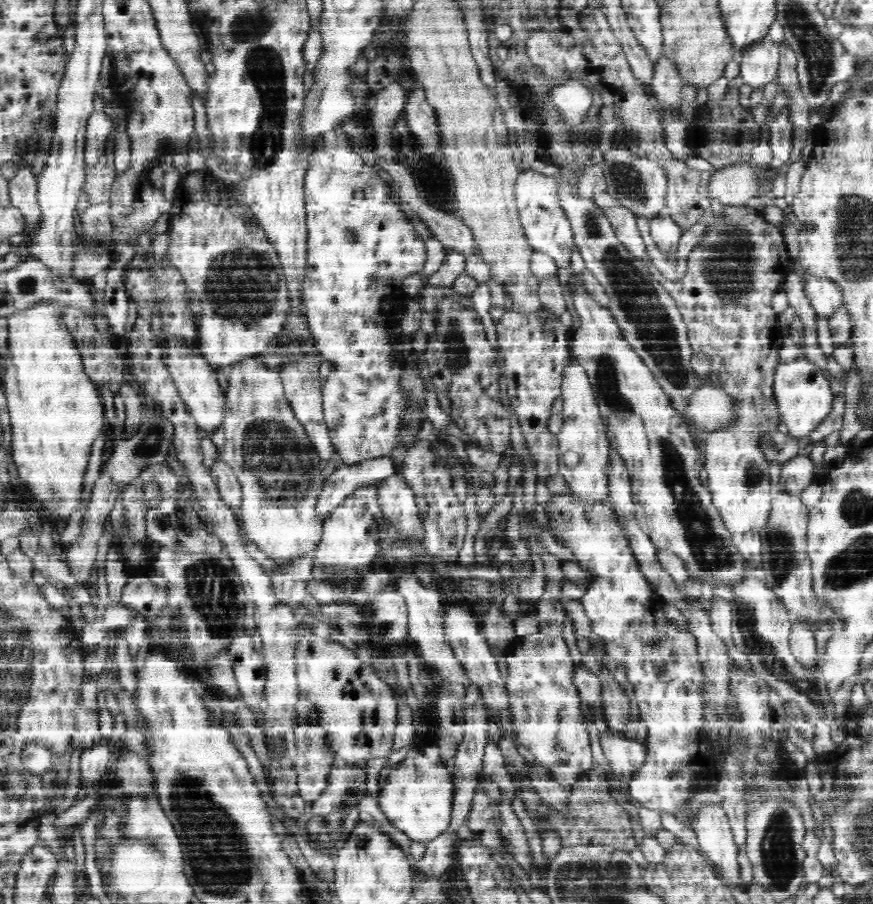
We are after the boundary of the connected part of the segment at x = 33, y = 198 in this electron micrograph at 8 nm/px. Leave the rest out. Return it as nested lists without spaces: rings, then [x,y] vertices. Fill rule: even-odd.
[[[23,166],[8,183],[10,203],[16,205],[24,214],[24,230],[38,233],[44,220],[44,211],[38,201],[38,184],[36,176],[29,167]]]

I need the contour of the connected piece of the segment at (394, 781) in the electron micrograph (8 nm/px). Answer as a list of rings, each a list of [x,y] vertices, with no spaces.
[[[406,758],[398,768],[389,773],[384,788],[380,790],[378,809],[397,831],[404,831],[412,841],[434,840],[450,822],[452,814],[452,782],[444,766],[418,764],[413,758]]]

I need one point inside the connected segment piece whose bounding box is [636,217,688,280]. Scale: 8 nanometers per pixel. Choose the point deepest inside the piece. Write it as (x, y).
(673, 269)

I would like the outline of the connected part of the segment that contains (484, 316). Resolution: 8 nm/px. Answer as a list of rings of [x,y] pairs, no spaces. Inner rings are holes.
[[[483,282],[478,284],[467,299],[471,302],[474,310],[478,312],[481,322],[484,324],[484,328],[486,328],[486,336],[488,336],[488,340],[490,340],[492,347],[496,349],[496,360],[498,360],[498,366],[500,366],[500,376],[502,376],[504,373],[504,358],[499,351],[496,325],[492,321],[489,313],[492,301],[490,301],[490,288],[488,288],[488,283]]]

